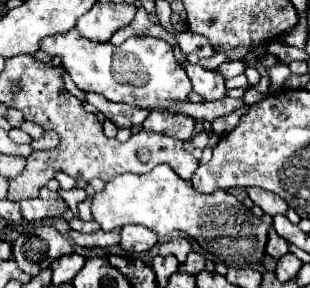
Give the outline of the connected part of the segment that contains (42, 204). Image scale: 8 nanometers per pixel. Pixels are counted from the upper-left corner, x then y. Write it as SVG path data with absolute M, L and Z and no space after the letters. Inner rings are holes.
M42 189L40 195L36 199L26 199L20 203L22 207L22 215L26 221L40 221L46 217L60 217L64 211L68 211L68 205L64 203L64 199L50 191L50 189Z

